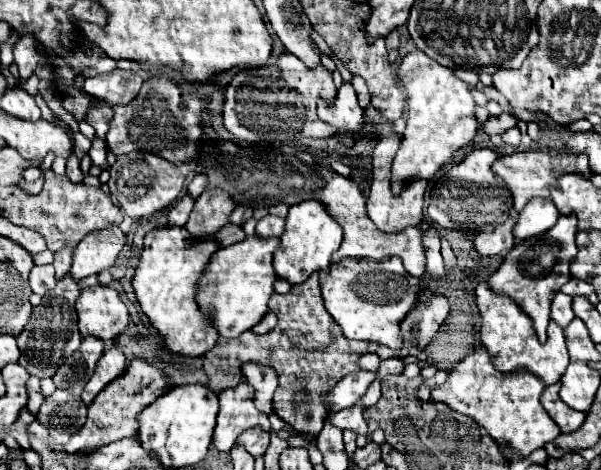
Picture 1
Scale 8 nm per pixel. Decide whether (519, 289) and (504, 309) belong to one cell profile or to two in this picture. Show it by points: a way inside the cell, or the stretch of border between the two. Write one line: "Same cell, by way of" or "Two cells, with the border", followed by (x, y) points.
Two cells, with the border (487, 281), (490, 290), (494, 294), (510, 298), (531, 318), (535, 333), (541, 343), (546, 343), (547, 329), (551, 321)

